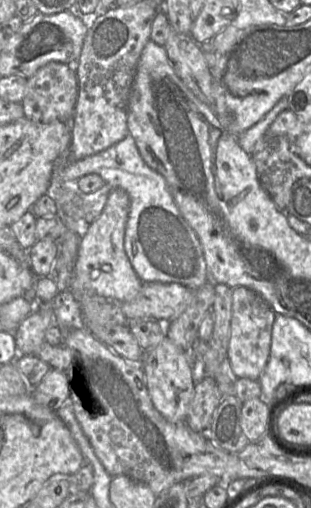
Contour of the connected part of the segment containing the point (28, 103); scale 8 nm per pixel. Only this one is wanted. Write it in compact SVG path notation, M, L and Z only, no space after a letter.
M50 62L27 79L26 92L21 104L24 116L34 122L69 121L74 115L78 99L78 80L73 65Z

